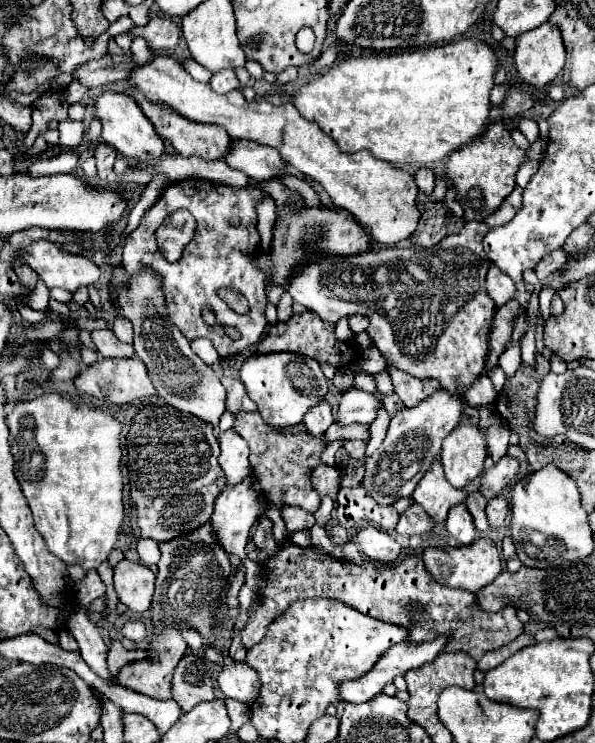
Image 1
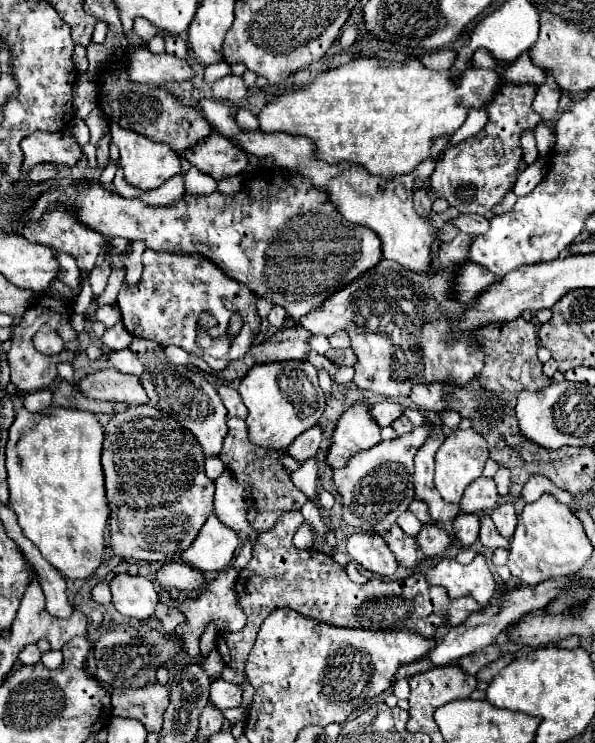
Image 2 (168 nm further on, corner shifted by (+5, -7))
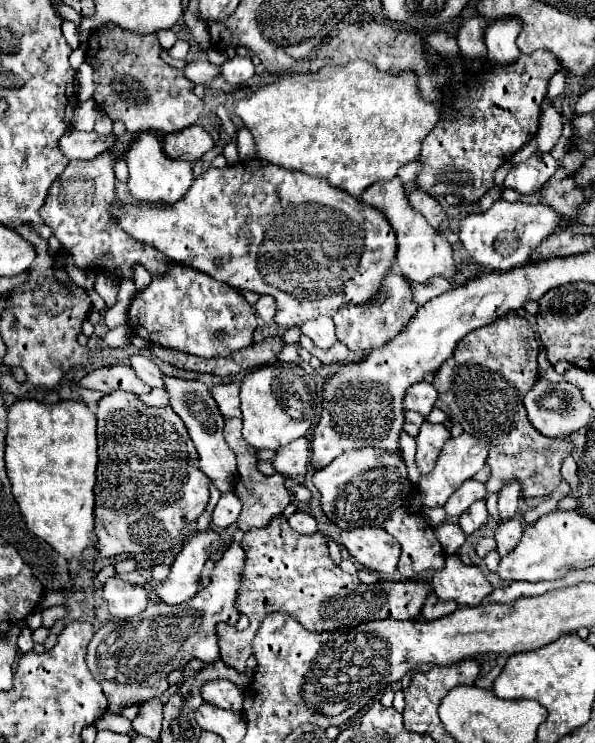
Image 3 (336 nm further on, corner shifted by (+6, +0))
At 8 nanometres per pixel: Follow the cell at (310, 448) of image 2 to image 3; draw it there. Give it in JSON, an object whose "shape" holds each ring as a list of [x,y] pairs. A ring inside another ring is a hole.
{"shape":[[[303,437],[303,439],[295,439],[287,447],[279,449],[277,457],[273,459],[273,465],[275,465],[277,473],[281,473],[297,483],[305,483],[309,457],[311,457],[309,441]]]}

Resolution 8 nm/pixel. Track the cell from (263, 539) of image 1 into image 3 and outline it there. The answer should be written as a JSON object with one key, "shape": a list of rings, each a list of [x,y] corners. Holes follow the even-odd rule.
{"shape":[[[233,491],[221,493],[221,499],[213,511],[213,525],[215,527],[229,527],[233,525],[241,515],[241,501],[235,497]]]}

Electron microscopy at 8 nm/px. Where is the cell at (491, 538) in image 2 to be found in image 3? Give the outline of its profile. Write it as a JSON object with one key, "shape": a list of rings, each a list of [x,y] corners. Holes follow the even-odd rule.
{"shape":[[[515,515],[509,521],[501,521],[497,523],[497,533],[495,533],[495,541],[497,541],[497,553],[501,557],[505,557],[507,553],[513,551],[515,543],[519,541],[519,535],[523,531],[523,517]]]}

